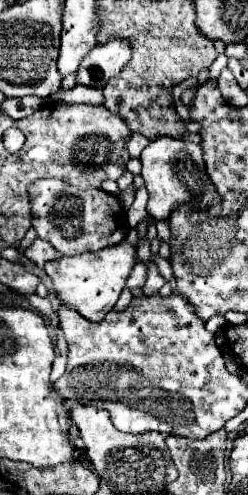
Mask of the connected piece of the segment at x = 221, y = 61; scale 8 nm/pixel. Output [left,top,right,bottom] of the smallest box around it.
[209,53,228,80]

